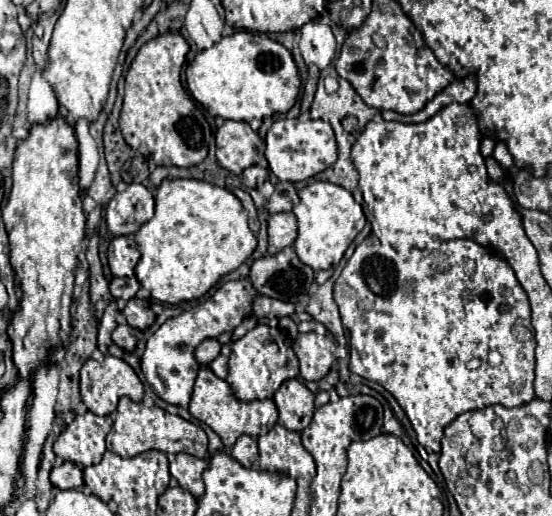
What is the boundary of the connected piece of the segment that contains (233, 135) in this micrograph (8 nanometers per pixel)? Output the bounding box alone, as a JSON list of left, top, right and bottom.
[215,121,263,175]

